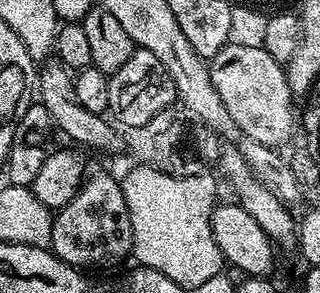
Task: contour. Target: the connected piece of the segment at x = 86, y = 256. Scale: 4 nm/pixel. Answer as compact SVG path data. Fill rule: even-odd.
M89 174L78 193L55 214L51 251L56 258L77 269L112 265L131 254L133 230L121 182L106 174Z

